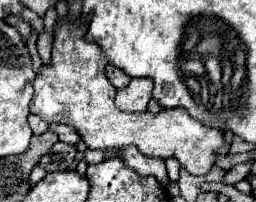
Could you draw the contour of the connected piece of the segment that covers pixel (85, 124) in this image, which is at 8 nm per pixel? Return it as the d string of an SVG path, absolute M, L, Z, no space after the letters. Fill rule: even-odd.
M63 17L55 25L55 43L51 65L43 65L35 79L35 95L31 101L31 113L39 115L47 123L65 123L73 127L89 149L113 149L135 145L149 157L175 157L191 175L205 175L215 165L215 151L223 145L219 129L205 127L201 121L189 117L185 109L159 111L157 115L145 111L141 115L129 115L115 107L115 87L105 75L105 57L101 49L85 39L85 23L81 17Z

